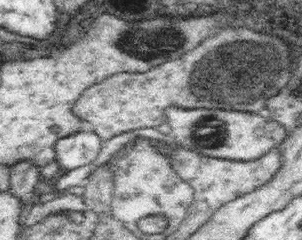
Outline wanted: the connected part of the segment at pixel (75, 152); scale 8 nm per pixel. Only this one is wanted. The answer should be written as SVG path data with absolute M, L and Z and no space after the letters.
M88 128L56 143L58 165L68 171L90 165L104 149L100 136Z

